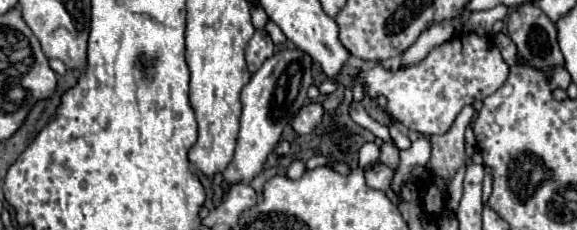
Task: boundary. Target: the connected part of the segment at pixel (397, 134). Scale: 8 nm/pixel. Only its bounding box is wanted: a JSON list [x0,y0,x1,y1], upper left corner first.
[388,121,410,149]

